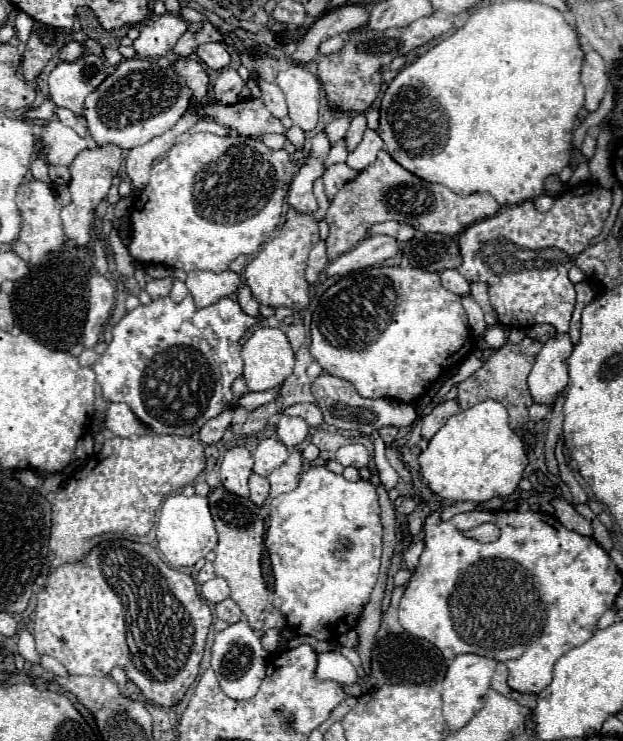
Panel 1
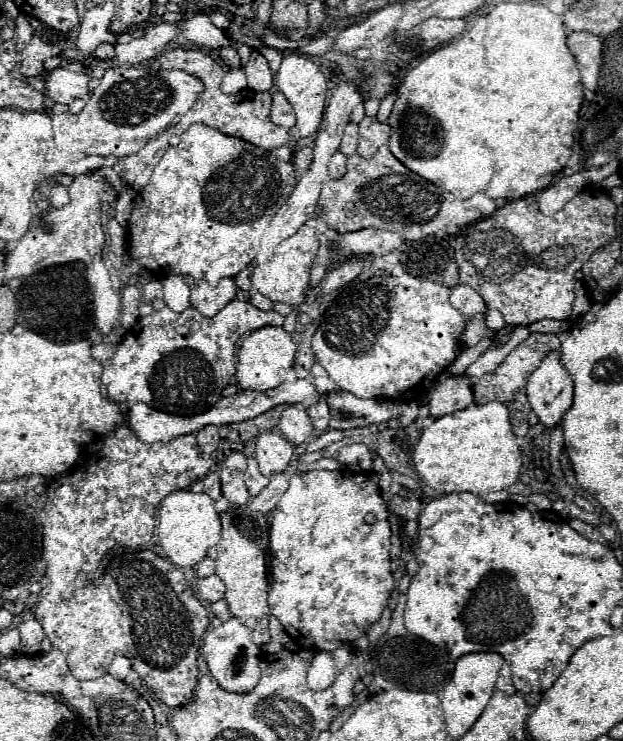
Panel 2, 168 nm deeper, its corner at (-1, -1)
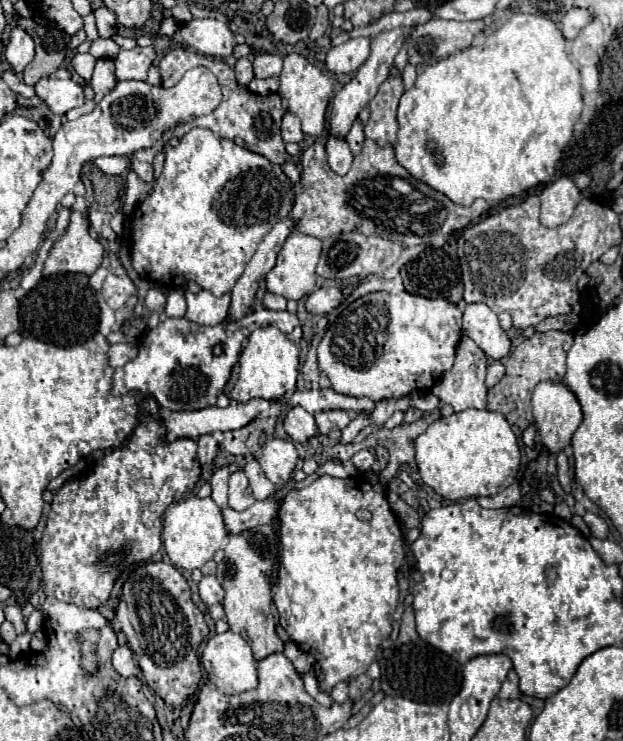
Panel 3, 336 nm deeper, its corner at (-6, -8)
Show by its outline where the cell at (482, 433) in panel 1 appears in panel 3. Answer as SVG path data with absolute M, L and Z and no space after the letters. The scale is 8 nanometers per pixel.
M468 408L434 420L416 440L416 464L424 484L446 500L494 496L516 480L520 448L516 435L500 412Z

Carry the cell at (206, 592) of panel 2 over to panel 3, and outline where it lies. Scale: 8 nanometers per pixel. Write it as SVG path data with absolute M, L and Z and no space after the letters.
M202 576L202 580L198 582L198 594L206 606L220 604L224 598L224 590L218 584L216 576Z

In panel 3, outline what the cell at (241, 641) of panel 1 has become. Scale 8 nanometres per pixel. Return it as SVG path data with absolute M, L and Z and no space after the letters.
M224 632L224 634L216 634L212 636L202 652L200 658L210 682L216 684L218 692L224 694L238 694L238 692L246 692L258 686L258 670L256 670L256 660L252 656L252 650L248 646L248 642L234 632Z

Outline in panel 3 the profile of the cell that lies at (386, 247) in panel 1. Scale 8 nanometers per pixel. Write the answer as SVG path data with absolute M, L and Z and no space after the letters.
M334 286L318 288L304 298L304 308L308 314L326 314L340 304L340 298L342 298L340 288L334 288Z

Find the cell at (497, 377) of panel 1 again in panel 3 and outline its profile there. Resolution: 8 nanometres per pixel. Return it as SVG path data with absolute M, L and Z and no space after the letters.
M548 330L536 332L532 338L524 340L512 354L506 358L506 376L488 390L488 410L500 412L506 416L510 424L516 424L520 430L526 430L534 424L532 418L532 390L538 382L564 382L566 376L566 354L574 344L574 336L562 330Z

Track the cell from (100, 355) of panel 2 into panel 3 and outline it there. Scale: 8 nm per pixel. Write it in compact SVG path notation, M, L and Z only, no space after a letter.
M112 344L110 352L108 352L108 360L112 368L124 366L128 360L132 360L136 356L138 348L134 344Z

